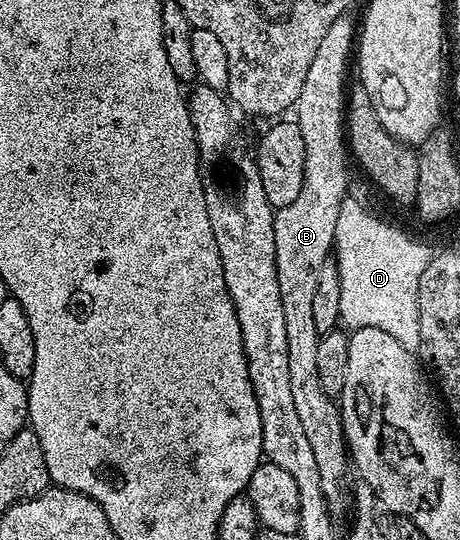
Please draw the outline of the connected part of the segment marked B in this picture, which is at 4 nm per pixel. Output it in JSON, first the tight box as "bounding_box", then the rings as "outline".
{"bounding_box":[273,16,357,519],"outline":[[[350,16],[338,17],[321,39],[321,47],[317,47],[317,55],[313,55],[313,64],[305,75],[305,83],[301,87],[299,101],[293,106],[294,116],[301,127],[301,136],[305,138],[305,183],[301,183],[301,191],[297,199],[289,203],[289,207],[275,210],[273,223],[273,241],[275,258],[277,259],[277,285],[281,287],[281,305],[285,311],[285,343],[289,343],[289,384],[293,390],[293,403],[297,406],[297,415],[301,418],[301,427],[313,450],[317,462],[317,471],[321,474],[321,491],[325,491],[325,503],[331,516],[342,519],[351,509],[351,493],[347,490],[347,469],[349,473],[349,450],[347,436],[343,430],[343,414],[336,398],[330,397],[321,387],[321,375],[317,373],[317,343],[321,340],[316,320],[313,319],[312,304],[315,298],[317,283],[321,280],[321,271],[332,260],[337,231],[337,215],[341,215],[341,207],[349,197],[349,176],[347,177],[347,161],[349,165],[349,146],[345,132],[347,116],[347,99],[349,96],[349,70],[353,62],[353,50],[357,45],[357,25],[350,21]]]}

